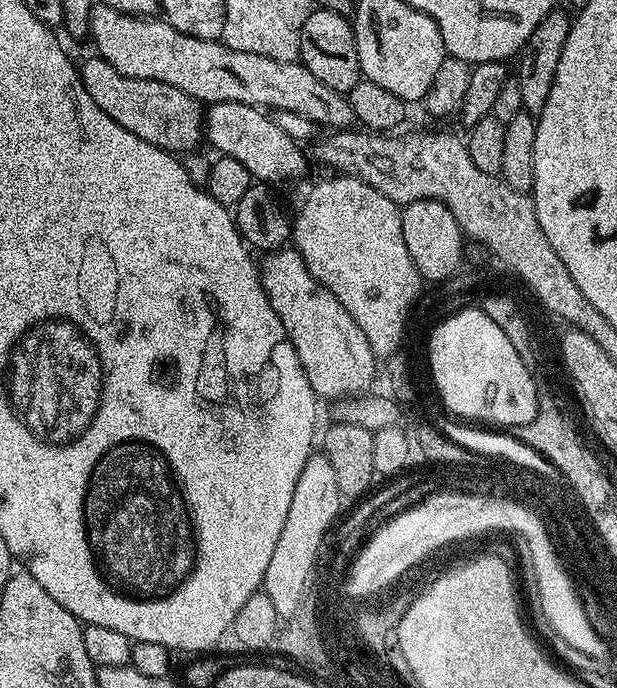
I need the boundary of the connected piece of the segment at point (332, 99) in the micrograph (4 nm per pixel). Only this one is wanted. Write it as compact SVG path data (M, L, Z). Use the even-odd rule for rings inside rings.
M96 2L90 14L88 36L96 47L93 49L103 60L110 62L118 74L166 82L166 86L174 86L208 106L242 102L261 110L292 110L324 130L344 130L354 120L347 95L330 90L326 82L318 82L304 64L234 50L220 40L194 38L182 34L163 18L127 16Z

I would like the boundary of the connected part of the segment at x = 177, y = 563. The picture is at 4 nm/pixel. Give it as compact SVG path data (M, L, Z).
M126 440L114 446L94 466L84 495L84 525L92 555L109 584L121 593L142 600L168 596L192 572L196 562L194 525L188 506L168 466L168 459L151 444Z

